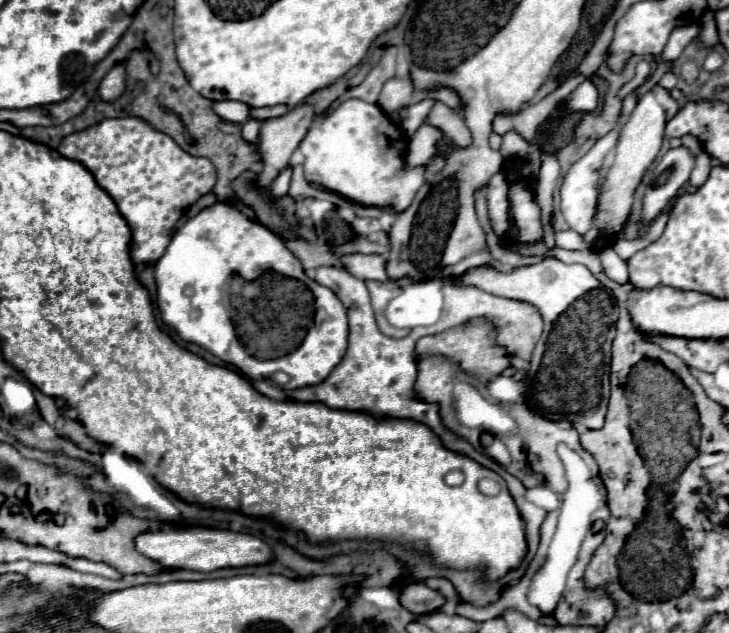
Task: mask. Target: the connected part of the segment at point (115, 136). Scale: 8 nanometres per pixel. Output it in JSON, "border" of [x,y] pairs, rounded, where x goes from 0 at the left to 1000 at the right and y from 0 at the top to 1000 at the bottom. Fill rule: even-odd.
{"border":[[[145,186],[112,209],[91,215],[80,240],[121,265],[137,297],[156,313],[181,363],[178,401],[184,417],[214,414],[225,401],[236,363],[255,329],[296,291],[296,265],[291,265],[285,250],[261,246],[230,212],[219,212],[198,190]]]}

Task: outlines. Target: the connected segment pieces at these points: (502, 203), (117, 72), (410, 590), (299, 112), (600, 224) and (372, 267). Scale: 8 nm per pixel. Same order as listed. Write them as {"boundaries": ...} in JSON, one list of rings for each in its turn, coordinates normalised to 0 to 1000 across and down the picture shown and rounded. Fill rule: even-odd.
{"boundaries":[[[[691,272],[678,275],[675,284],[669,288],[667,316],[669,316],[669,341],[680,373],[683,376],[697,373],[702,354],[697,348],[697,281],[691,278]]],[[[159,101],[137,130],[134,148],[143,161],[159,158],[173,142],[173,111],[170,101]]],[[[571,919],[549,926],[549,954],[565,970],[593,970],[609,954],[609,945],[582,919]]],[[[412,164],[392,183],[362,190],[354,218],[354,243],[362,269],[351,278],[351,294],[365,297],[370,288],[398,259],[398,246],[428,199],[431,174],[422,164]]],[[[897,136],[878,155],[875,167],[861,183],[859,196],[850,205],[850,218],[845,224],[842,256],[831,269],[831,278],[829,278],[829,288],[826,288],[826,297],[823,297],[818,338],[815,338],[815,354],[798,373],[807,389],[815,389],[823,376],[842,376],[848,367],[853,367],[853,360],[861,348],[861,338],[864,338],[864,325],[867,325],[867,316],[870,316],[870,300],[875,297],[886,265],[894,259],[894,253],[900,250],[900,243],[908,231],[911,196],[922,183],[927,183],[927,177],[930,177],[930,164],[927,164],[927,158],[922,158],[919,145],[911,142],[908,136]]],[[[472,401],[466,404],[469,420],[499,442],[521,442],[521,445],[532,445],[529,436],[529,408],[524,401]]]]}

